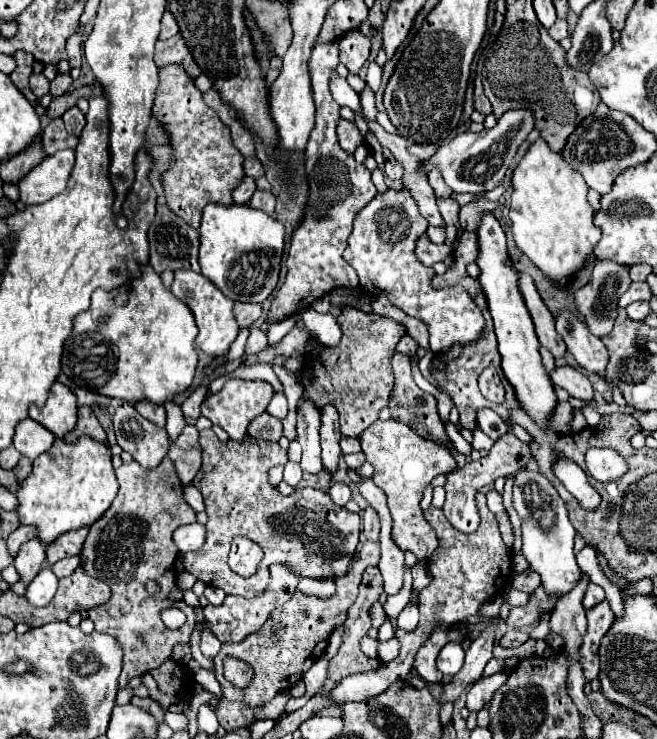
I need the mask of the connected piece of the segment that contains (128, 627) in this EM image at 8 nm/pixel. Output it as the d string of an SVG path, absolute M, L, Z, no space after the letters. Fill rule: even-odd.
M164 458L156 470L146 470L138 462L122 464L116 470L116 478L120 482L120 490L112 506L90 526L80 554L80 566L88 576L100 578L112 590L106 604L88 610L88 618L94 622L96 632L116 638L124 650L122 674L118 678L118 690L122 690L130 678L162 666L162 662L172 656L172 648L176 644L190 640L196 622L194 612L186 602L170 602L168 592L176 586L174 560L178 556L178 548L172 542L172 532L182 524L194 522L196 516L182 498L184 486L170 458ZM148 580L158 582L158 594L152 596L146 590ZM172 606L186 614L186 622L178 630L166 628L160 618L160 612Z

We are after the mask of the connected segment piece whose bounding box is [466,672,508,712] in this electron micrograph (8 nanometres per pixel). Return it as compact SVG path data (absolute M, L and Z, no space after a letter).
M498 672L490 678L482 678L478 682L474 682L474 686L468 688L468 698L466 698L466 708L470 712L478 712L482 710L490 700L492 700L492 694L506 682L508 674L506 672Z

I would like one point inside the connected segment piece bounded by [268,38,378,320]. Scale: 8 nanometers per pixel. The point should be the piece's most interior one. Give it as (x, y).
(339, 187)

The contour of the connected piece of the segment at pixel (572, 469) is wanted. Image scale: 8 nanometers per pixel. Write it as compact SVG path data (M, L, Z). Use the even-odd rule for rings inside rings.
M558 454L558 462L554 462L554 476L566 486L566 490L586 508L592 510L600 504L598 492L590 486L584 470L574 464L570 458L564 454Z

